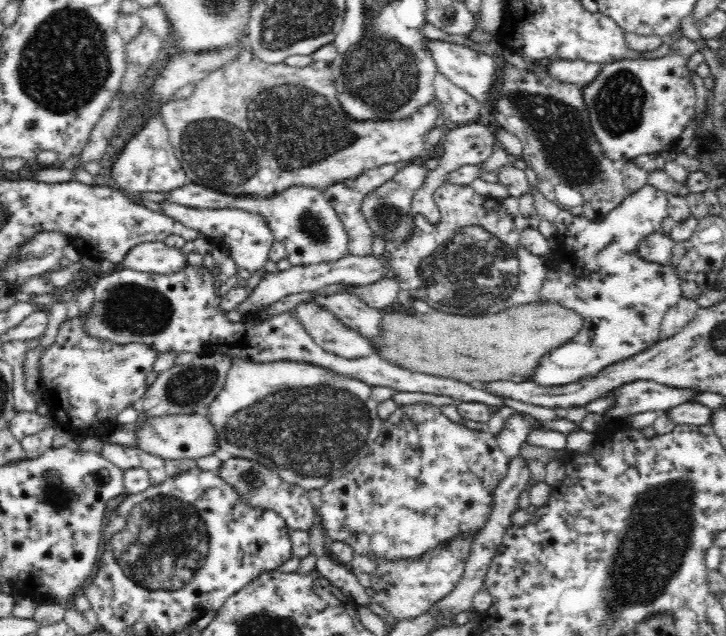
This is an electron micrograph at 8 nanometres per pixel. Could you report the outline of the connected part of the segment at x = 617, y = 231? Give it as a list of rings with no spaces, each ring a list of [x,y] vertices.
[[[646,184],[643,188],[630,193],[602,220],[591,221],[584,215],[574,216],[562,209],[562,206],[546,199],[537,189],[531,191],[537,212],[554,223],[560,238],[562,238],[560,246],[568,254],[568,258],[564,254],[564,260],[568,260],[574,266],[574,270],[564,270],[564,266],[562,266],[554,274],[552,271],[548,271],[547,279],[543,282],[540,291],[540,297],[543,300],[559,302],[562,306],[575,310],[586,320],[584,328],[578,332],[578,336],[572,337],[570,341],[560,345],[542,358],[540,368],[531,378],[535,383],[542,386],[564,386],[576,382],[576,380],[602,372],[610,364],[644,352],[660,341],[660,326],[665,312],[683,297],[680,277],[669,264],[663,265],[640,259],[636,255],[636,246],[644,236],[661,232],[660,224],[666,216],[669,216],[668,195],[668,193]]]

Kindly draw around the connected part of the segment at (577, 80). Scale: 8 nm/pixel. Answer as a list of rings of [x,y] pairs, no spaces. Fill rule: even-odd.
[[[556,60],[550,64],[548,74],[560,82],[576,84],[588,88],[598,74],[602,72],[603,65],[580,60]]]

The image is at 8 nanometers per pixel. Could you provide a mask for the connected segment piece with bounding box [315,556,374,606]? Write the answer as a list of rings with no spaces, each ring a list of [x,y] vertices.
[[[328,556],[318,558],[317,572],[325,576],[345,596],[351,597],[359,606],[368,606],[374,599],[365,592],[365,588],[358,583],[357,575],[352,574],[347,566],[337,565]]]

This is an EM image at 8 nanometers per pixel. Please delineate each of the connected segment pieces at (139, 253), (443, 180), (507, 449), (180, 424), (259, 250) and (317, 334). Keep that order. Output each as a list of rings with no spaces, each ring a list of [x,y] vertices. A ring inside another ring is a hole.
[[[144,242],[133,246],[119,267],[138,272],[168,275],[180,272],[187,263],[187,255],[181,249],[162,242]]]
[[[475,121],[468,122],[466,125],[460,126],[448,126],[446,132],[446,141],[444,142],[444,153],[439,156],[437,166],[434,169],[426,170],[426,179],[423,186],[416,190],[414,199],[410,202],[411,214],[421,214],[423,217],[428,218],[432,222],[440,220],[441,212],[437,207],[436,201],[434,201],[434,194],[436,190],[440,189],[440,186],[448,183],[448,175],[455,170],[458,170],[464,165],[478,165],[484,162],[492,150],[494,150],[494,142],[496,143],[497,137],[496,131],[482,126],[482,124]]]
[[[516,412],[504,423],[504,428],[496,437],[499,447],[506,456],[512,458],[519,454],[522,443],[527,442],[527,434],[536,429],[526,415]]]
[[[207,411],[203,414],[188,413],[187,415],[170,415],[146,418],[146,422],[137,432],[139,450],[160,456],[166,461],[180,459],[194,459],[214,455],[217,446],[217,432]]]
[[[162,203],[166,216],[187,226],[196,227],[198,233],[215,242],[230,244],[238,270],[247,270],[250,274],[259,274],[264,278],[268,272],[264,266],[270,260],[269,252],[275,236],[268,221],[261,214],[248,212],[241,208],[193,209],[172,203]]]
[[[302,301],[289,312],[300,321],[300,325],[304,327],[304,331],[314,340],[314,343],[326,352],[350,360],[364,358],[374,352],[372,344],[368,340],[364,339],[358,332],[352,331],[352,328],[348,328],[335,314],[328,312],[317,301]]]

